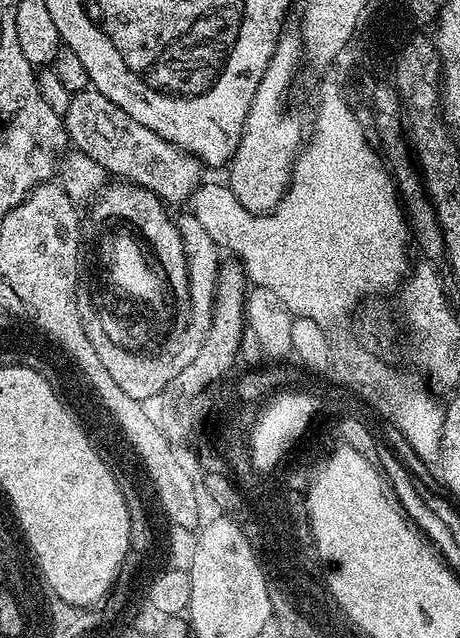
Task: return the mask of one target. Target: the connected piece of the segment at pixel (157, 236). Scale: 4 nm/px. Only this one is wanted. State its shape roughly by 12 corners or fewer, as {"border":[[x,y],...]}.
{"border":[[133,182],[103,188],[92,209],[122,216],[182,302],[190,299],[184,242],[175,217]]}

